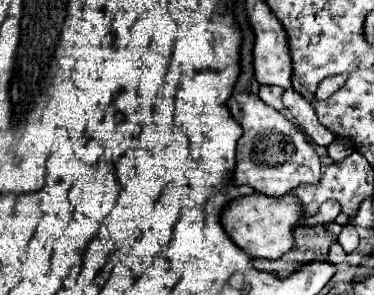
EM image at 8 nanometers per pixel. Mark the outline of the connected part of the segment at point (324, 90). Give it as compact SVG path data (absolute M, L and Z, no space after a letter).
M344 73L333 77L328 77L322 80L322 82L318 86L318 89L315 95L315 100L325 100L328 97L330 97L330 95L332 95L342 85L344 85L347 78L348 78L348 75Z

